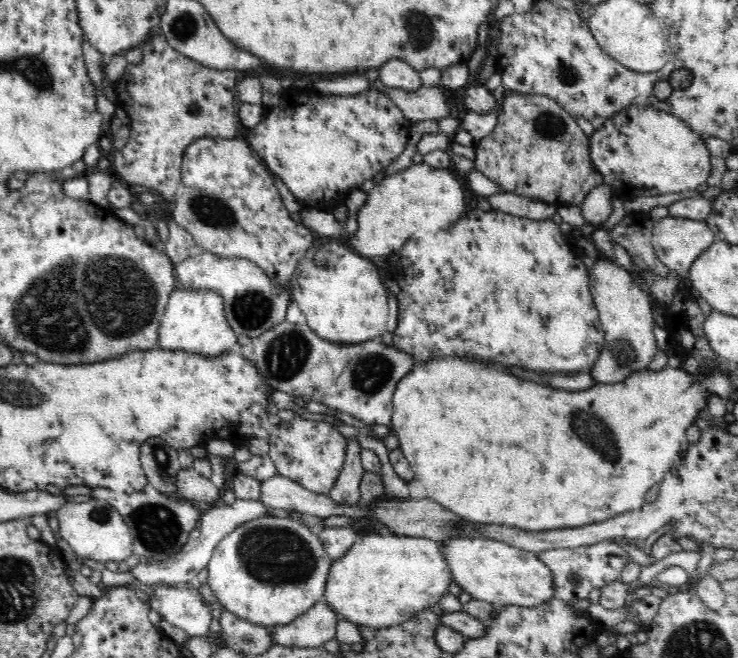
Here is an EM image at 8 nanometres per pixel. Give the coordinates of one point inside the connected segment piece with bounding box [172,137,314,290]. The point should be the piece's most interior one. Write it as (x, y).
(227, 199)

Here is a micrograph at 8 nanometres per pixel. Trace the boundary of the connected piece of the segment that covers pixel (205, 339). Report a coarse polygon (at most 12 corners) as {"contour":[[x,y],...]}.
{"contour":[[170,292],[159,346],[204,356],[236,348],[223,298]]}

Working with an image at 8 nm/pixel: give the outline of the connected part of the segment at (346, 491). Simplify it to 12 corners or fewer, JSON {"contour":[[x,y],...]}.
{"contour":[[344,439],[340,477],[329,496],[336,504],[358,505],[365,470],[360,443]]}

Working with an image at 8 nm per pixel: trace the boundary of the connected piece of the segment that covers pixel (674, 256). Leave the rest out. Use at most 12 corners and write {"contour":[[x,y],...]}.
{"contour":[[706,221],[653,224],[660,263],[691,291],[690,266],[716,236]]}

